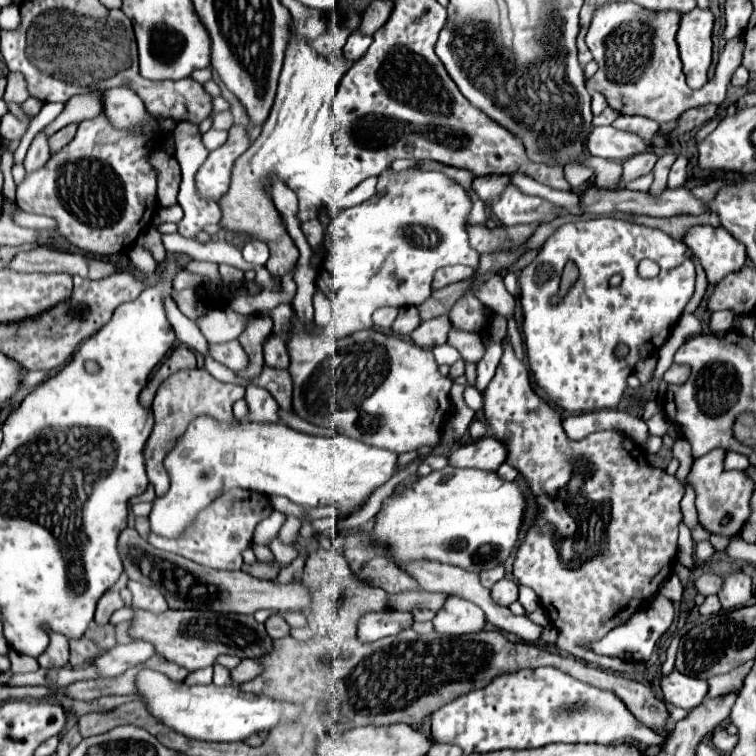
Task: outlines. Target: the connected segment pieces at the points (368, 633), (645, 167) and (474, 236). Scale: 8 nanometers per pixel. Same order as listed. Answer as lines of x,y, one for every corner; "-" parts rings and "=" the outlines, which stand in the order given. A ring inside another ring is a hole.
388,611
388,613
368,613
358,621
358,637
360,641
378,641
388,635
396,635
400,629
412,627
414,619
410,613
=
644,151
644,153
638,153
630,159
624,161
622,165
622,177
620,177
619,189
622,190
634,179
642,177
642,175
648,175
654,171
654,165
656,165
656,153
652,151
=
470,225
470,245
478,249
478,253
498,251
498,249
514,249
524,243
536,225
518,225
518,227
504,227
498,225
496,229
486,229
482,225

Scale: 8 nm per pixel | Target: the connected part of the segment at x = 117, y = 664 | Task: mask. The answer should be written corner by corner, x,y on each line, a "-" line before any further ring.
132,641
126,645
116,645
114,649
106,651
102,657
94,661
94,665
100,669
102,677
116,677
130,667
146,663
154,655
156,655
156,647
152,643

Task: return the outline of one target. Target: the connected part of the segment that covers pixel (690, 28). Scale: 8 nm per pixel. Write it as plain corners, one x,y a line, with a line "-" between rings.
692,9
680,15
676,43
684,63
684,75
692,89
700,89
708,81
708,67
712,61
712,25
710,9

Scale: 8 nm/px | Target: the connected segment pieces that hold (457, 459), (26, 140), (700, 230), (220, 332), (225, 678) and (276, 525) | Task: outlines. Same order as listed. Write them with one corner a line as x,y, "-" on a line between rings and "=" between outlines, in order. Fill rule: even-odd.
486,435
476,443
458,447
450,453
450,465
454,467
476,467
484,471
496,471
508,457
506,445
502,441
=
46,103
46,105
42,107
42,111
30,121
26,135
22,137
20,147
18,147
16,153
14,153
14,161
16,161
16,163
24,159
24,155
26,155
26,151
28,151
28,147
30,147
34,135
36,135
40,129
44,129
48,123
52,123
52,121
58,117
58,113
60,113
62,109
64,109
64,103
62,103
62,105
58,105
58,103
=
696,225
686,233
684,243
700,259
710,285
716,285
728,273
742,269
748,259
744,243
734,239
724,227
=
226,307
208,311
208,315
200,317
196,323
202,335
208,339
208,343
228,343
230,339
236,339
244,331
246,317
=
218,663
214,665
214,685
232,685
230,671
=
274,511
270,513
270,517
262,519
256,527
256,533
254,533
254,541
256,543
262,543
262,545
268,545
268,541
280,531
280,527
284,525
284,519
286,515
280,513
280,511

